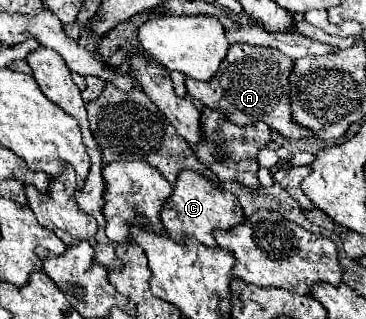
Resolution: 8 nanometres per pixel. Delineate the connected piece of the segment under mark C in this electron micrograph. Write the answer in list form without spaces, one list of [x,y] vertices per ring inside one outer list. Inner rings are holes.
[[[183,170],[181,176],[177,178],[175,190],[165,204],[161,218],[167,228],[169,238],[173,238],[175,242],[185,242],[187,238],[195,238],[209,248],[217,248],[217,242],[213,238],[215,230],[229,230],[245,220],[241,204],[237,202],[237,198],[233,194],[221,192],[219,188],[211,186],[211,182],[207,182],[207,178],[203,178],[201,174],[191,172],[191,170]]]

